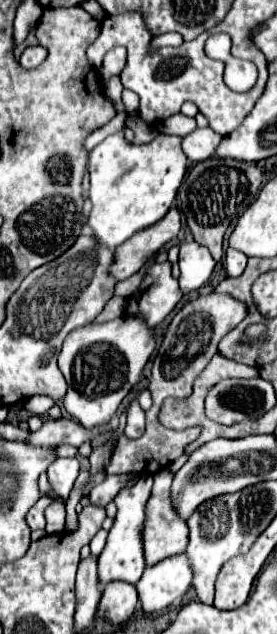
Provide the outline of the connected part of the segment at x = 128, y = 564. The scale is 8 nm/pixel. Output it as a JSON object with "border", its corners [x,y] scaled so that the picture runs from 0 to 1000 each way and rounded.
{"border":[[[527,744],[505,751],[505,757],[469,767],[448,770],[433,779],[412,785],[422,798],[419,820],[412,830],[390,842],[390,855],[354,880],[354,905],[361,905],[361,918],[404,918],[404,915],[462,915],[477,921],[491,921],[527,896],[527,883],[520,883],[520,852],[513,852],[513,836],[520,836],[520,820],[527,820],[527,792],[542,785],[549,776],[549,748]]]}

